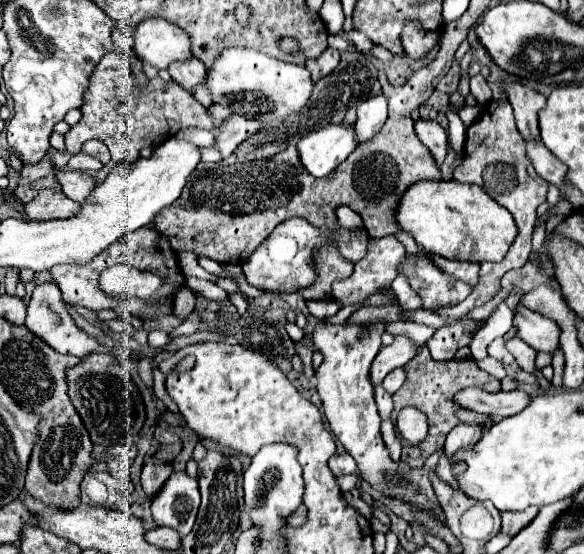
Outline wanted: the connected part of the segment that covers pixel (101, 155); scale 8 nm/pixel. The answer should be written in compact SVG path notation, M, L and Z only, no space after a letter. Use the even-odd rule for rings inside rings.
M99 140L85 142L81 152L83 152L83 154L87 154L87 156L93 156L93 158L99 158L103 164L109 164L109 162L111 162L111 156L109 156L107 146L105 146L103 142L99 142Z

